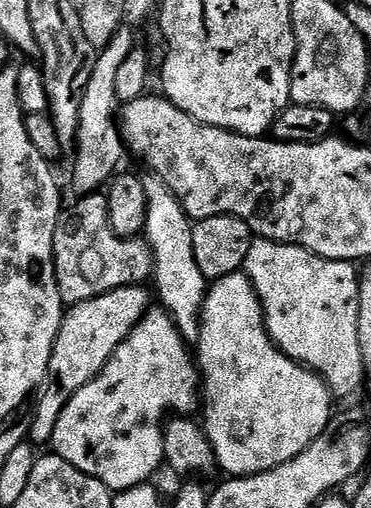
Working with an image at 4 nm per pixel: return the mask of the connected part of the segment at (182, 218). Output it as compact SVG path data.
M147 173L142 176L142 180L147 202L147 220L143 231L155 262L153 284L159 294L157 303L173 317L183 340L188 345L195 345L199 341L201 313L209 281L201 273L197 266L197 256L193 253L193 220L185 213L181 201L177 201L169 185L161 181L161 177Z

